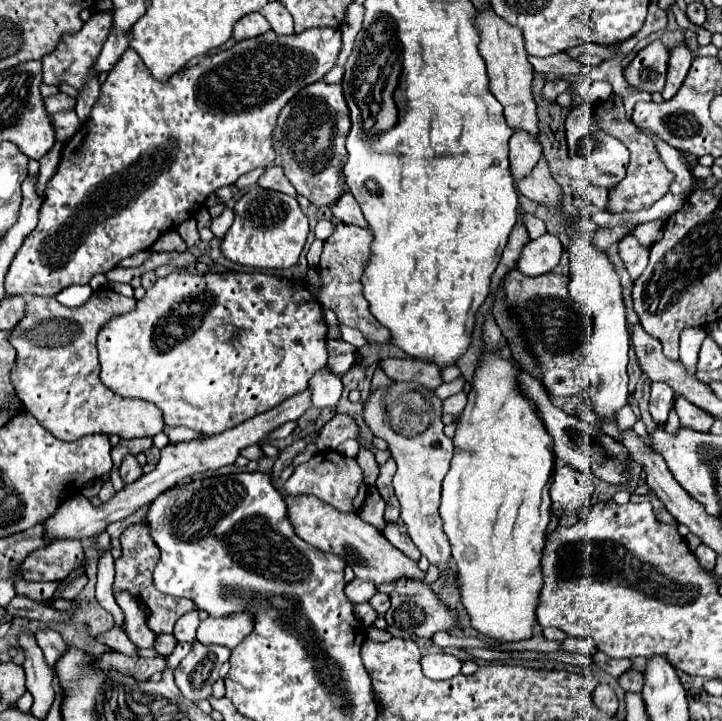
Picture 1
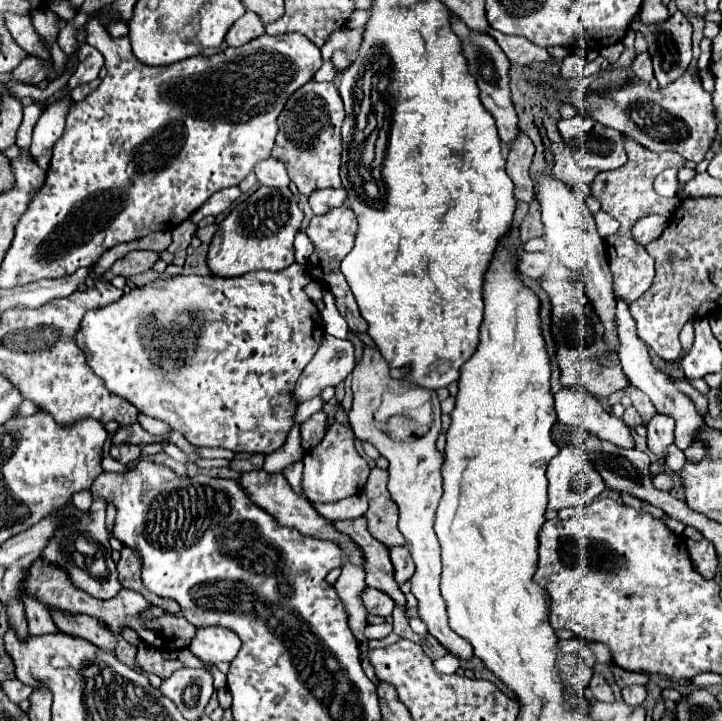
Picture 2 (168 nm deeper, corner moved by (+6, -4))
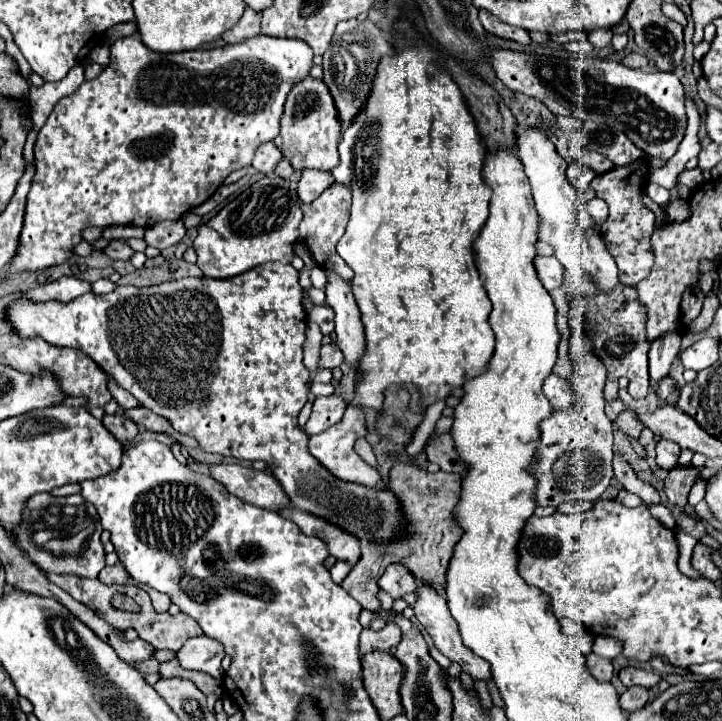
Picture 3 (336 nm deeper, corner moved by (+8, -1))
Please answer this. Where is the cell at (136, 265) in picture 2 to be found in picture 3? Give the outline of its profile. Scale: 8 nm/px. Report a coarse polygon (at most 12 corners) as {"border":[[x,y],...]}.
{"border":[[111,241],[103,251],[111,259],[131,259],[133,249],[125,241]]}

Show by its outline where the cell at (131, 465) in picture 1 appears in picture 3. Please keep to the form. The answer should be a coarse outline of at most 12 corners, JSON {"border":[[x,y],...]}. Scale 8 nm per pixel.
{"border":[[105,415],[105,429],[123,445],[139,435],[133,421],[123,415]]}

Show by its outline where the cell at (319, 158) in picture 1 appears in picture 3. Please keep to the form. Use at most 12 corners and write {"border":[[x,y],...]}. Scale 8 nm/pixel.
{"border":[[321,79],[285,101],[275,145],[295,171],[339,165],[341,119]]}

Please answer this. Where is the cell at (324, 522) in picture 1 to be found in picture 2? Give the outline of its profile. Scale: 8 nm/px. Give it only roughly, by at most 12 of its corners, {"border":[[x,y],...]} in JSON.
{"border":[[243,472],[241,488],[281,526],[337,542],[351,564],[361,550],[297,496],[283,474]]}

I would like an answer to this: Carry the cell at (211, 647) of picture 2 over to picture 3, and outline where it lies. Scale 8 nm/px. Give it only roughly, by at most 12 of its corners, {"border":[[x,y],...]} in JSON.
{"border":[[207,635],[177,651],[185,669],[223,677],[223,645]]}

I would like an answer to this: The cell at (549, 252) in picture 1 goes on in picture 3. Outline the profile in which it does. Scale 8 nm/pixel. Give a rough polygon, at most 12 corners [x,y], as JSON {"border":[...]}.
{"border":[[537,255],[535,271],[547,291],[561,285],[563,267],[555,257]]}

